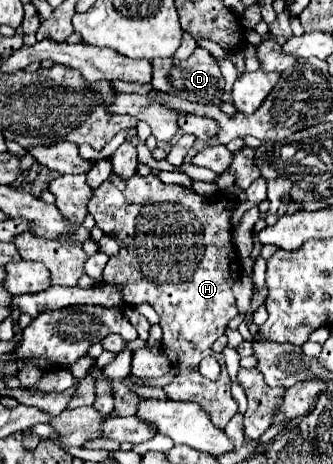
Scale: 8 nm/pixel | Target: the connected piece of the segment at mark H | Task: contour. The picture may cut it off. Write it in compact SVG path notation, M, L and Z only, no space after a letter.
M112 174L98 190L94 190L94 198L88 206L88 212L94 216L96 226L110 234L118 244L122 244L122 250L118 256L112 256L102 272L104 282L122 286L124 300L130 306L136 304L150 304L160 314L160 328L162 328L162 352L170 358L172 372L176 374L172 384L164 388L170 400L182 400L182 402L196 402L206 414L210 414L212 422L218 428L224 428L228 420L238 412L238 404L232 398L230 392L230 376L226 372L226 366L222 364L222 378L216 382L204 378L200 372L196 374L196 362L204 356L216 356L212 352L212 344L216 338L224 334L226 324L238 314L236 300L232 294L232 284L240 278L240 258L234 252L232 246L232 212L234 206L230 200L218 200L208 202L206 198L228 198L226 194L212 194L212 196L200 196L190 188L178 186L178 184L164 184L158 176L134 176L130 180L116 178Z

